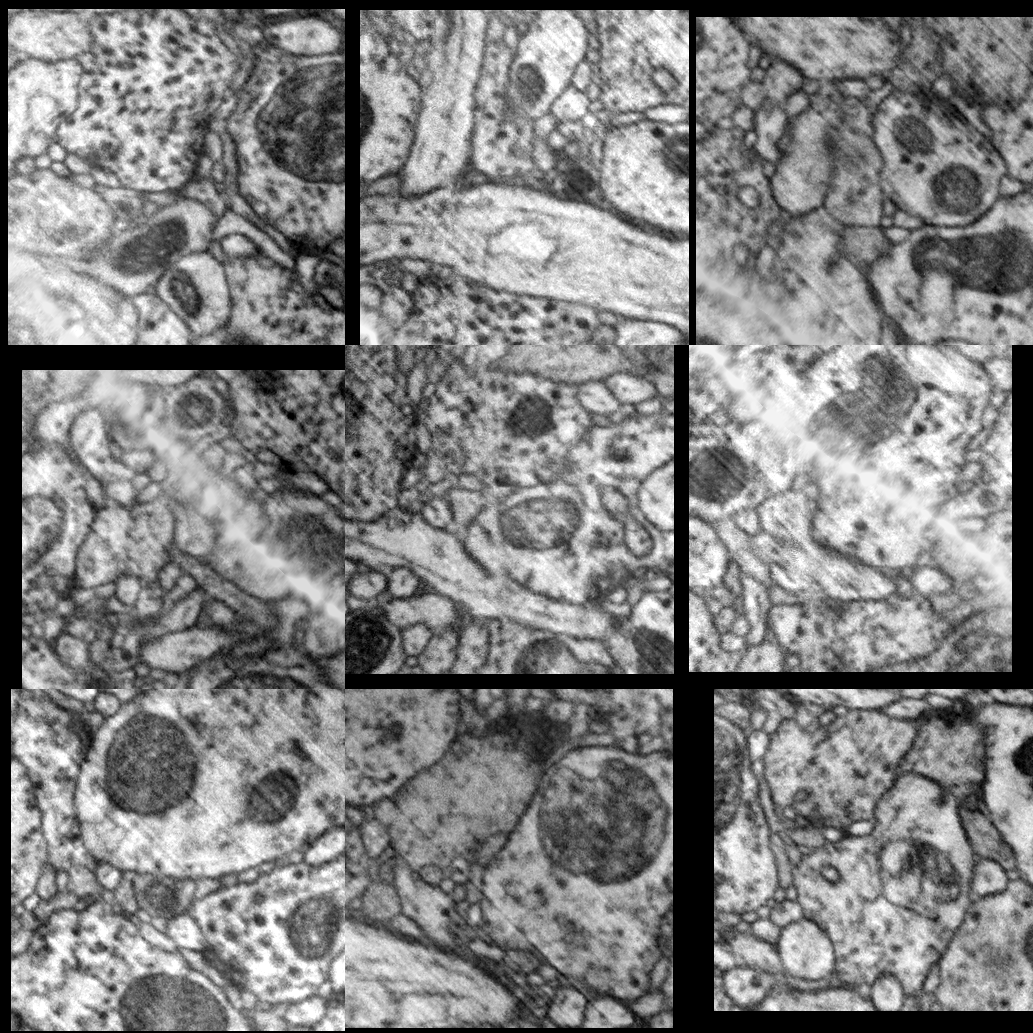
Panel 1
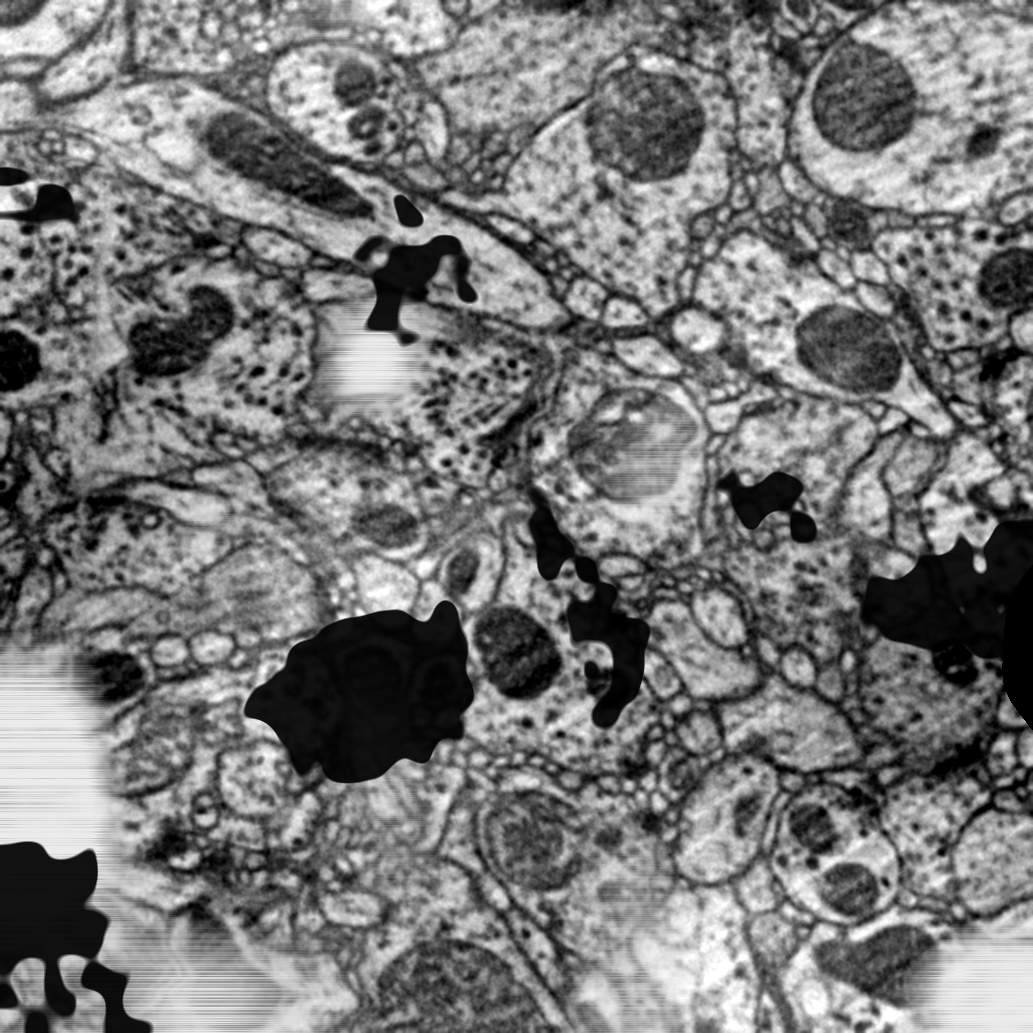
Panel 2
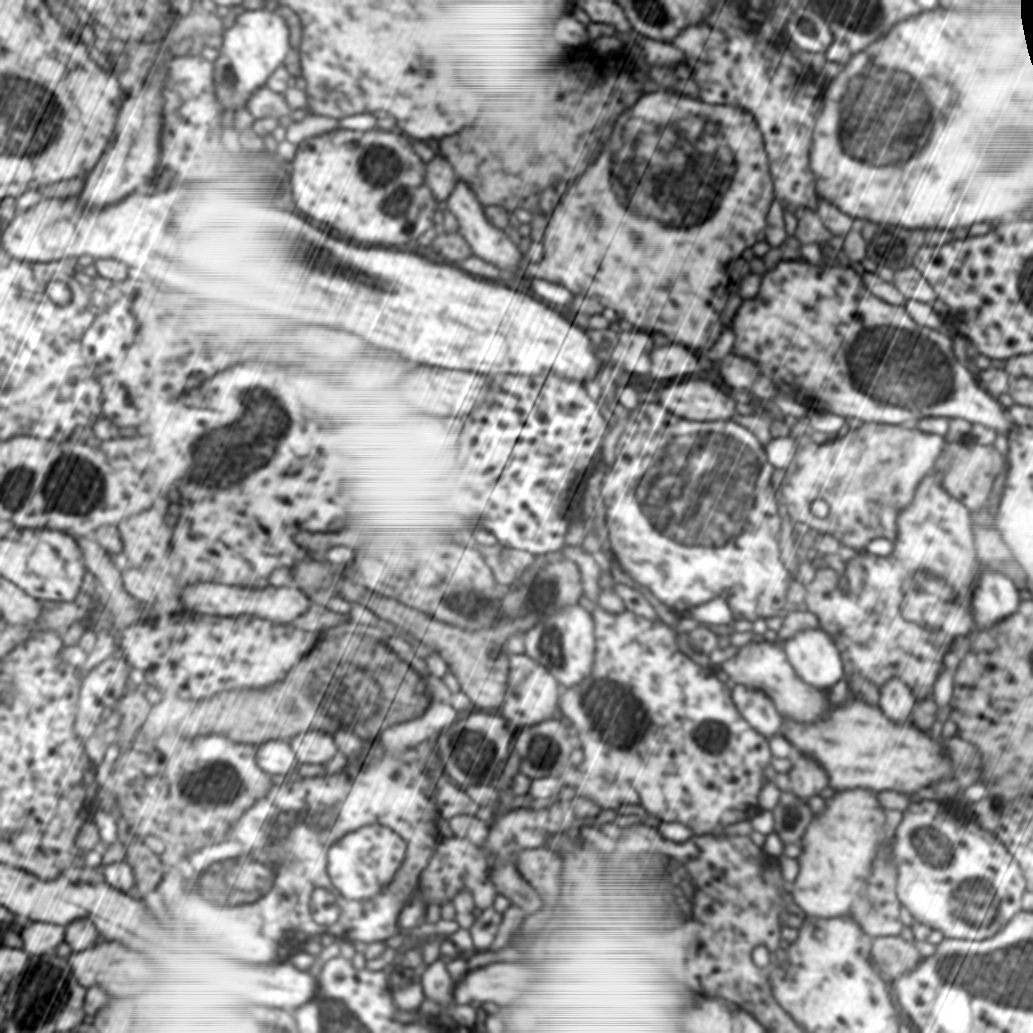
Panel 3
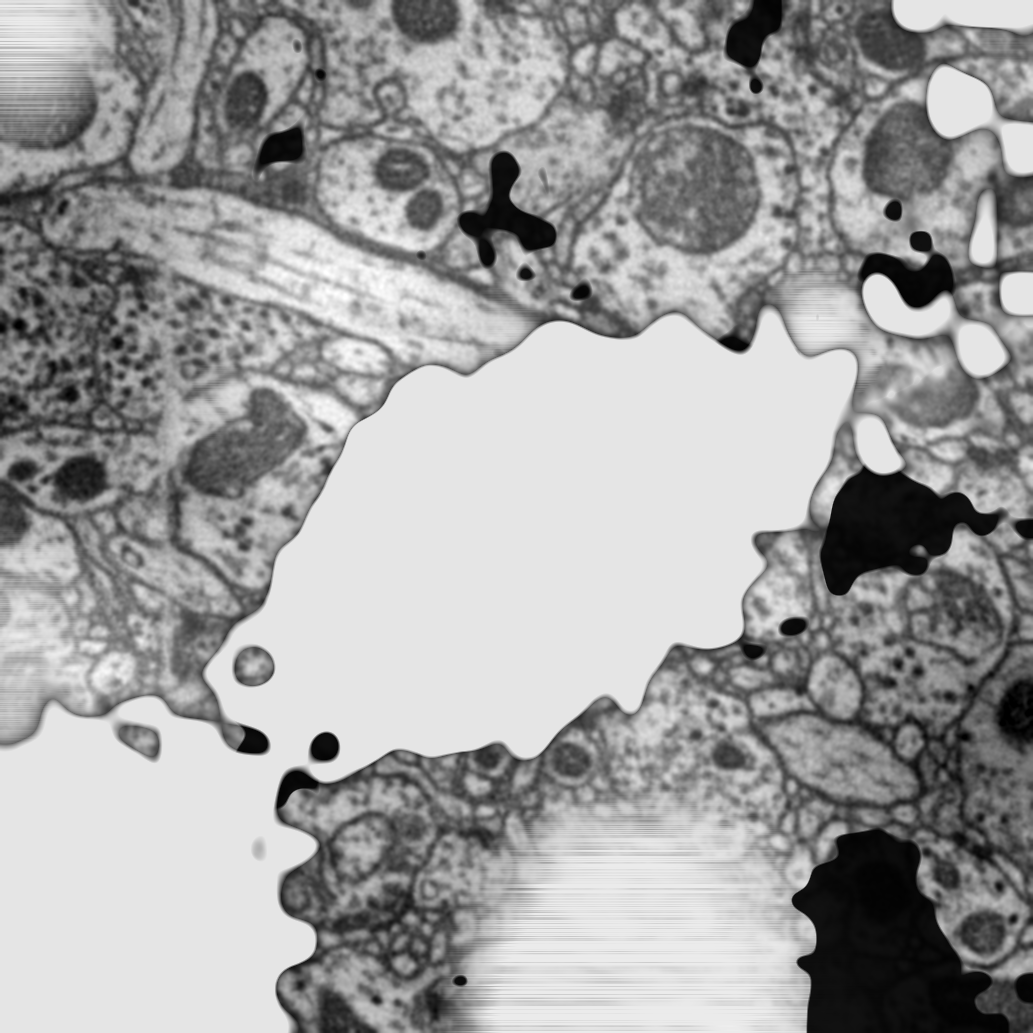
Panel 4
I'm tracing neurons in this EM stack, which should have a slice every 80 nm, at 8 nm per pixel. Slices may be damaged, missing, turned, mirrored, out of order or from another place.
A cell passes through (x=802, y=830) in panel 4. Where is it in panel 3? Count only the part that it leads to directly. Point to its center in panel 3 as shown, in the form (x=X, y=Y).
(x=809, y=778)

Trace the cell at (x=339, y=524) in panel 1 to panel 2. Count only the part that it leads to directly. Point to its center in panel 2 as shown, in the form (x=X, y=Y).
(x=558, y=851)

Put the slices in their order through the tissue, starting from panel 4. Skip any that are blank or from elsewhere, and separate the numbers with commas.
4, 1, 3, 2

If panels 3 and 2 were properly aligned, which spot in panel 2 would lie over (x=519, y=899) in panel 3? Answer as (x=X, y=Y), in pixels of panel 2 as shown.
(x=398, y=827)

